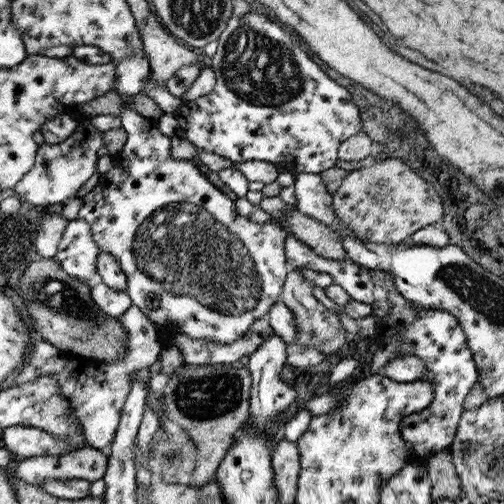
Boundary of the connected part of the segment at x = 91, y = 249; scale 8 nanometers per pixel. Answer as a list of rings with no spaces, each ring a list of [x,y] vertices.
[[[73,219],[70,220],[63,229],[58,244],[56,246],[56,253],[53,258],[60,262],[60,267],[76,281],[81,281],[87,286],[89,278],[96,273],[95,259],[98,253],[98,246],[91,238],[90,228],[84,220]]]

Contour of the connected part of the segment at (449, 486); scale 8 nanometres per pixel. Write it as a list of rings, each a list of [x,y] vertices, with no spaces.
[[[446,454],[427,458],[426,469],[431,485],[432,502],[440,498],[454,501],[460,493],[460,480],[454,472],[454,464]]]

